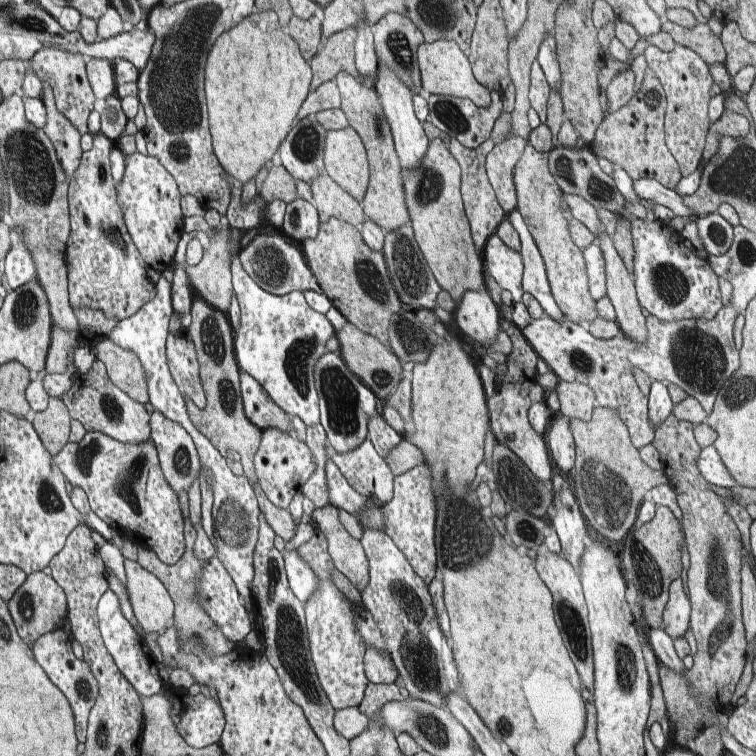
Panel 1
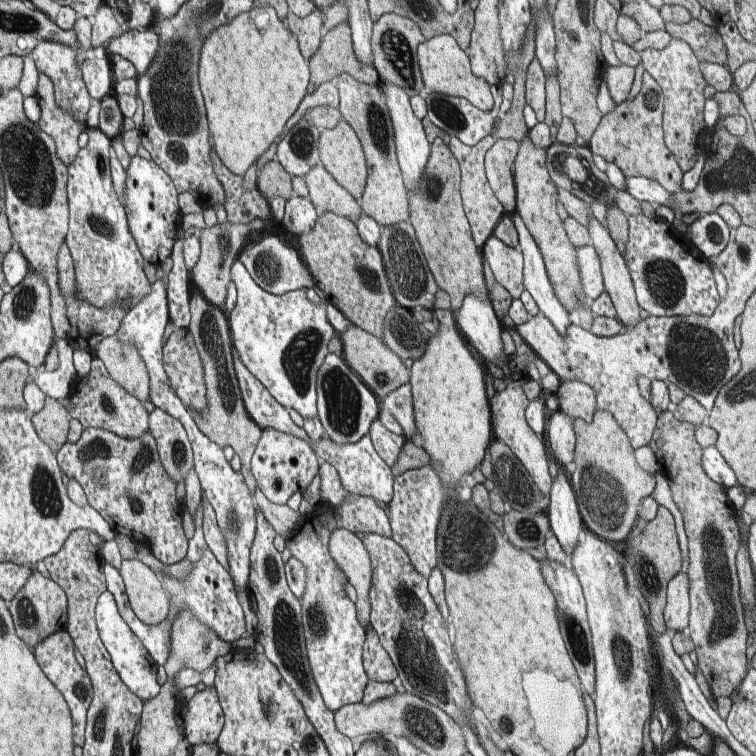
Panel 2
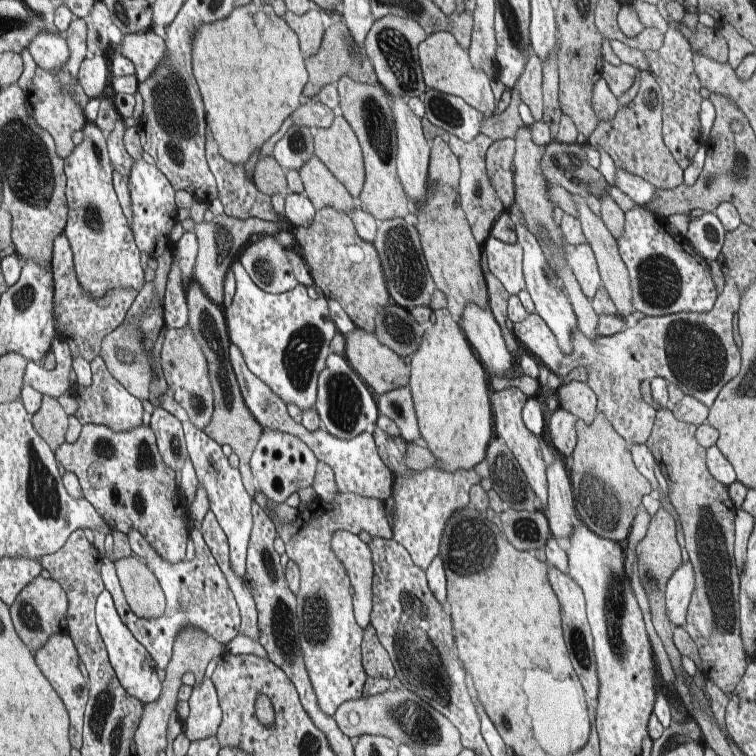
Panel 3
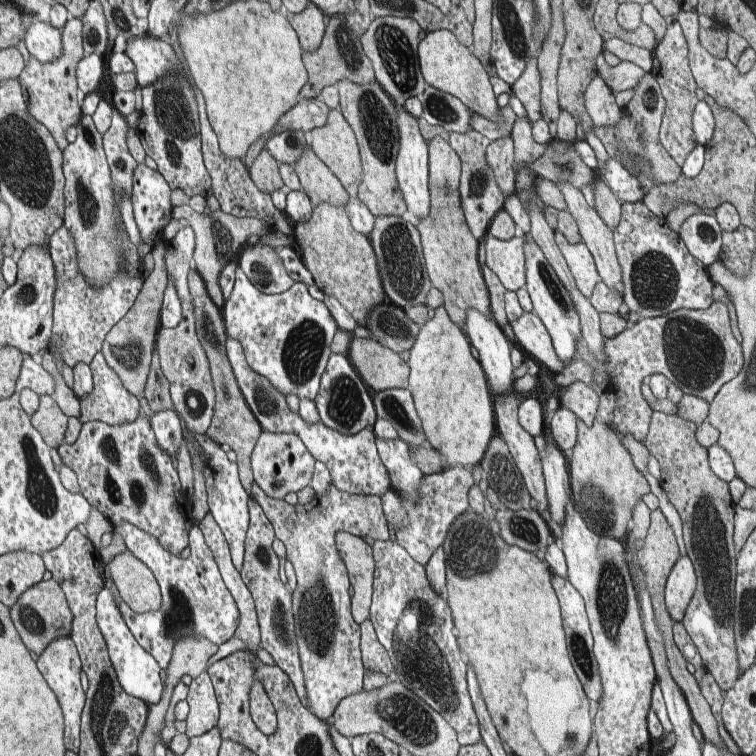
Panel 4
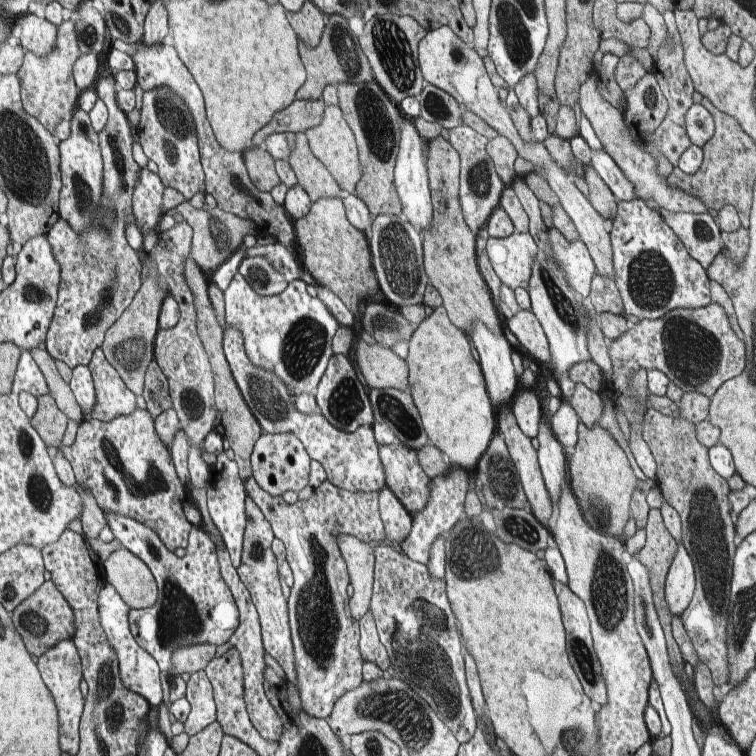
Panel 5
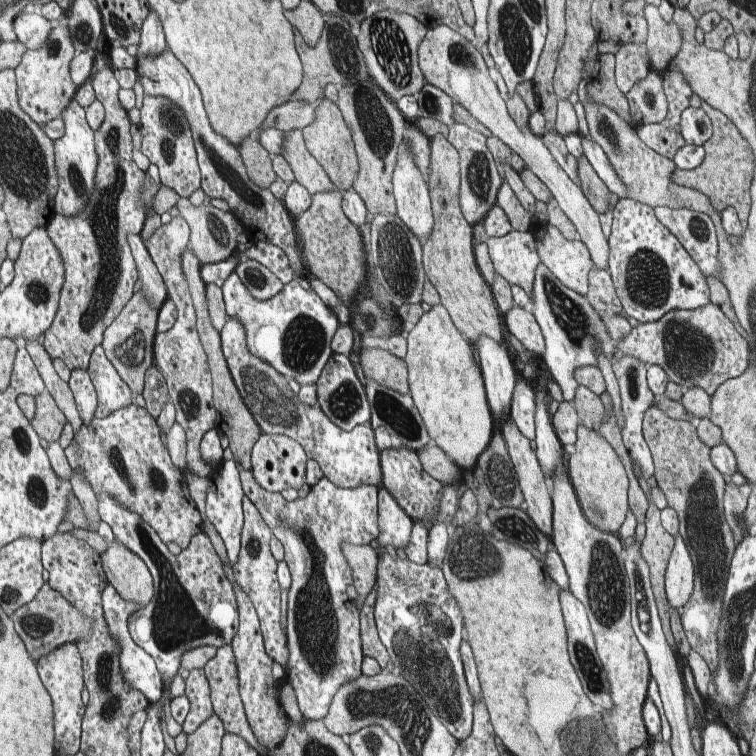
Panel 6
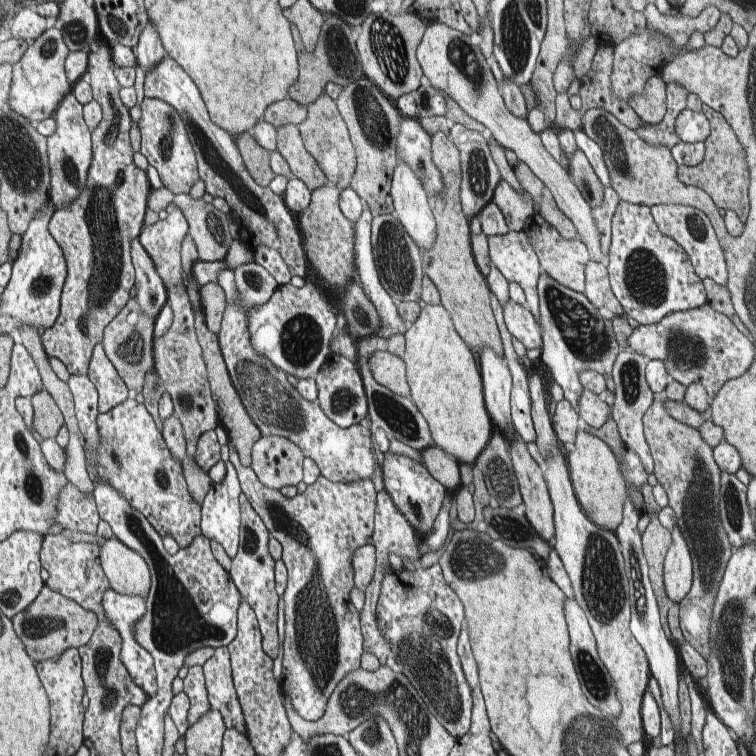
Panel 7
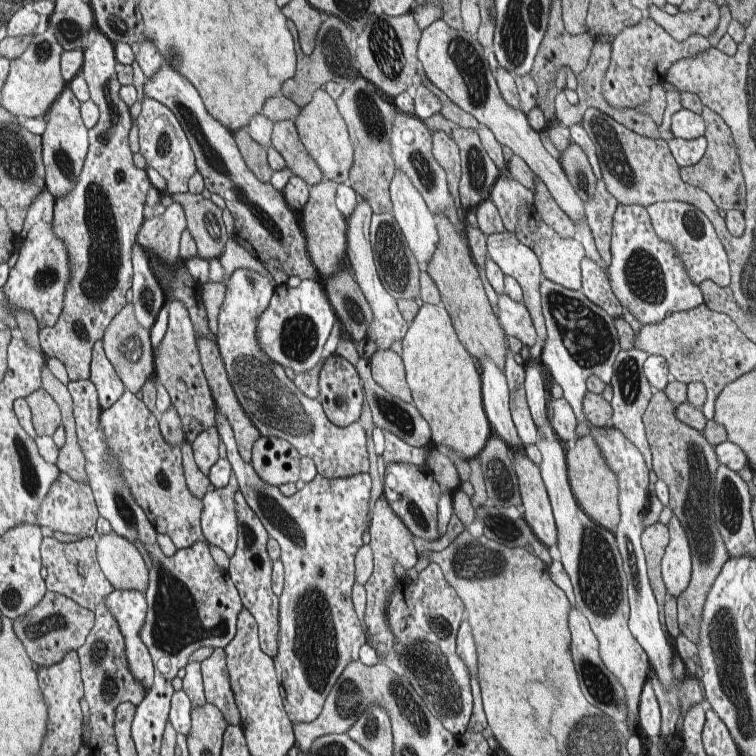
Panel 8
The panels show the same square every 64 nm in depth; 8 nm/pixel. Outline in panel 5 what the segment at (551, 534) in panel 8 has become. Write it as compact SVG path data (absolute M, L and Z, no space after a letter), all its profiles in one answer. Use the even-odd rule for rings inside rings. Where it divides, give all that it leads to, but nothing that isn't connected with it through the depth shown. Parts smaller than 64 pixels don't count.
M510 404L498 406L498 432L504 437L510 458L512 458L512 462L514 462L514 466L516 466L522 488L524 488L526 498L528 498L528 504L531 506L532 514L534 514L542 526L552 531L554 508L552 502L550 502L549 490L546 490L546 486L544 486L545 480L542 480L542 474L540 474L541 468L538 468L536 450L532 448L530 438L528 438L526 433L522 432L522 429L518 426L517 418L514 416Z

